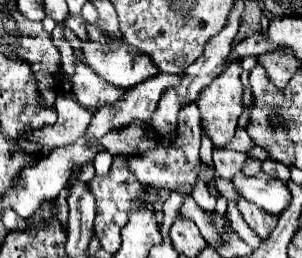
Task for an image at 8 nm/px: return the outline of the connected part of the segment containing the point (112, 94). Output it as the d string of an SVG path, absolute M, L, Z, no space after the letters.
M83 62L75 64L75 74L71 82L73 82L71 90L73 98L85 108L101 108L105 104L115 102L123 94L121 88L111 86L107 80L101 80L101 76L97 76Z

